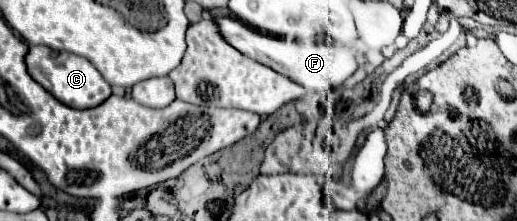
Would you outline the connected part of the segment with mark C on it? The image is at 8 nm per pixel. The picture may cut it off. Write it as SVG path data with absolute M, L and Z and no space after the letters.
M31 45L27 57L25 57L27 69L31 77L41 83L55 99L63 101L65 105L71 105L75 109L91 109L103 103L111 95L111 85L103 79L103 75L97 71L97 67L83 57L77 57L69 51L55 51L47 45Z

